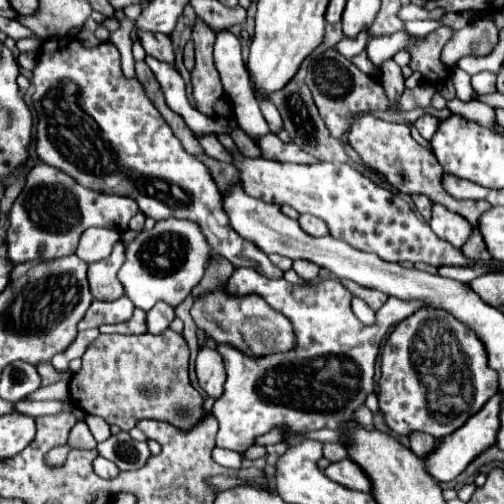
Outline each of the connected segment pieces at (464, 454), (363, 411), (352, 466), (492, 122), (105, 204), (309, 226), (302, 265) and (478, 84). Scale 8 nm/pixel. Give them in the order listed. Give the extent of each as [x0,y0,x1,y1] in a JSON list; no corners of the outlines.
[[424,394,500,482],[354,406,374,430],[324,458,372,494],[448,100,496,128],[6,164,138,264],[298,214,328,236],[292,260,320,282],[471,71,496,95]]

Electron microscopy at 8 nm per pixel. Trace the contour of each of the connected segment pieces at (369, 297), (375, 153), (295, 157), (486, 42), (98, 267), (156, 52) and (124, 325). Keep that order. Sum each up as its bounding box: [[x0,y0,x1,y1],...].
[[342,280,388,310],[348,114,490,226],[258,134,318,164],[442,18,498,66],[88,242,124,300],[140,34,174,62],[100,310,146,334]]

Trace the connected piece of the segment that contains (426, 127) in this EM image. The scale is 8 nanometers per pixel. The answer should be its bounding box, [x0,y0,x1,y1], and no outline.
[414,114,438,140]

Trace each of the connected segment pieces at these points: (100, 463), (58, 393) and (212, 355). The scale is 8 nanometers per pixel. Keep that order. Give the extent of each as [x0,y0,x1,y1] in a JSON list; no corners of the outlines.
[[94,458,120,480],[28,382,69,401],[196,340,226,400]]

